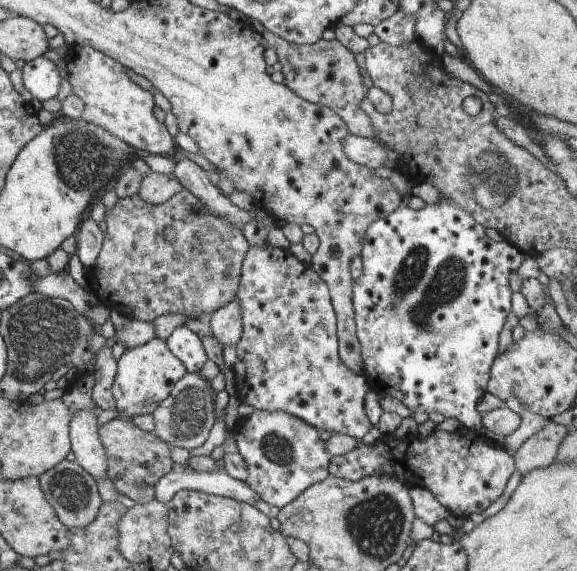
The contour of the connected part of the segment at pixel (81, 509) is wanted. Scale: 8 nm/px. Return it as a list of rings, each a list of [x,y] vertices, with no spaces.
[[[60,462],[52,469],[38,476],[47,500],[52,504],[56,514],[70,528],[85,528],[92,524],[102,505],[97,491],[96,480],[76,462]]]

